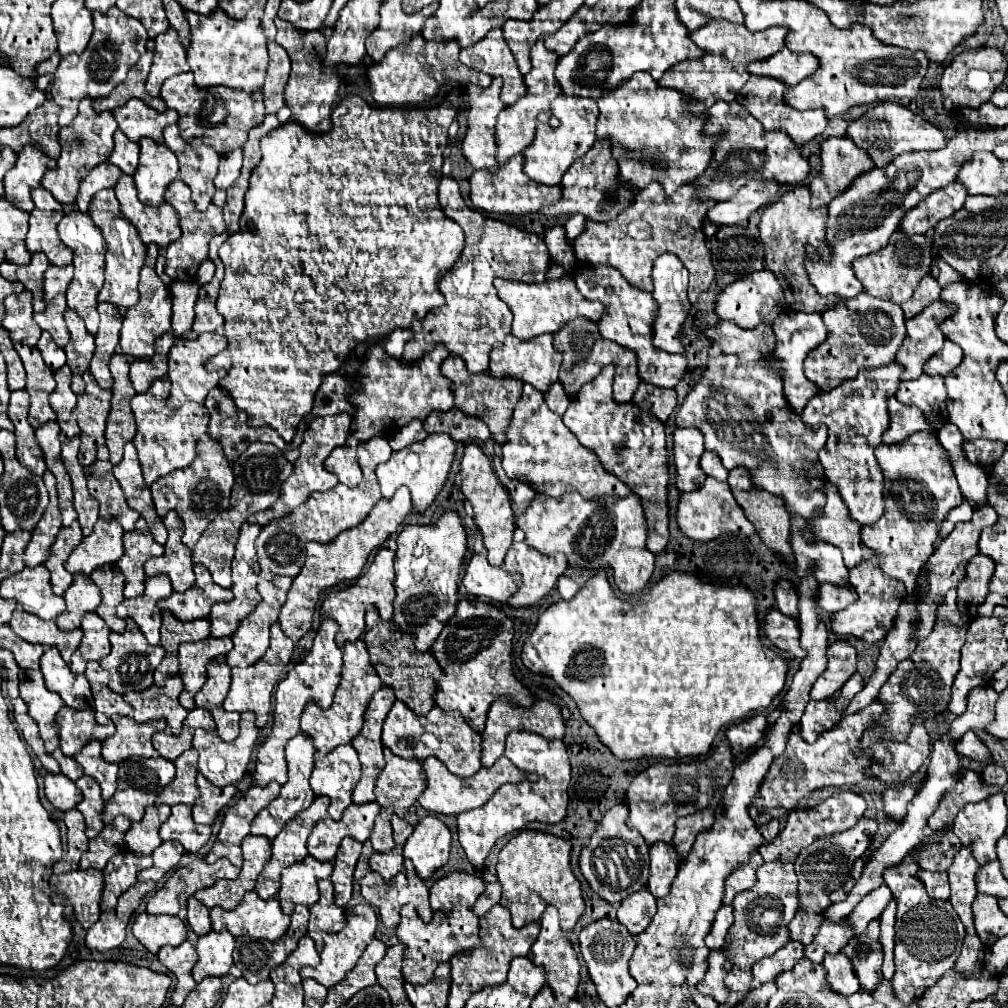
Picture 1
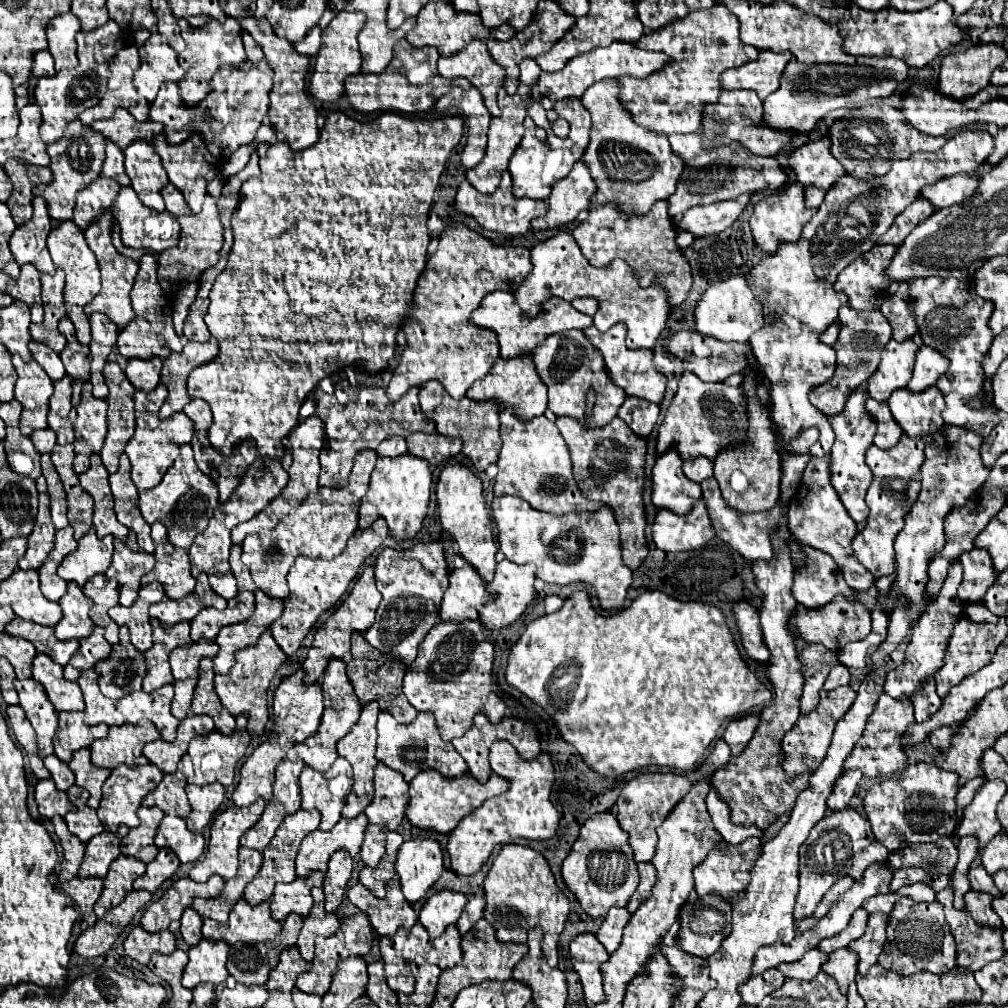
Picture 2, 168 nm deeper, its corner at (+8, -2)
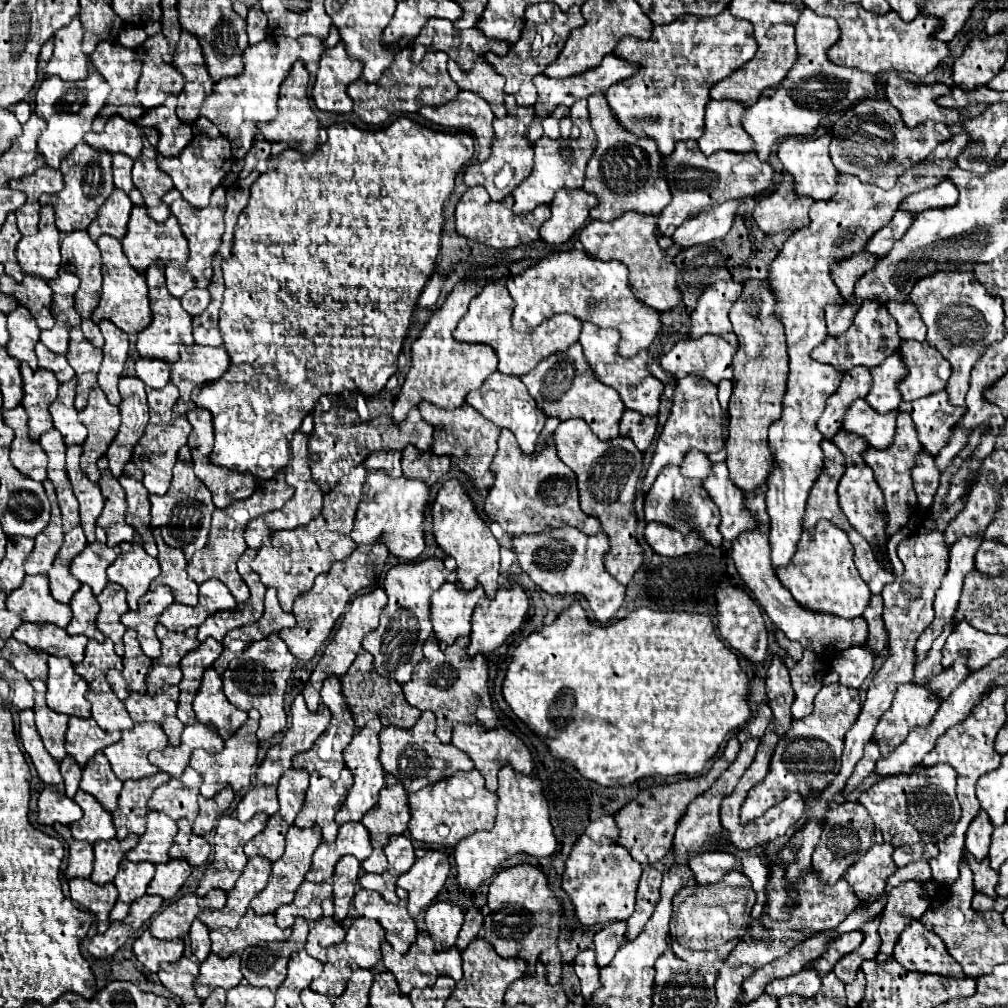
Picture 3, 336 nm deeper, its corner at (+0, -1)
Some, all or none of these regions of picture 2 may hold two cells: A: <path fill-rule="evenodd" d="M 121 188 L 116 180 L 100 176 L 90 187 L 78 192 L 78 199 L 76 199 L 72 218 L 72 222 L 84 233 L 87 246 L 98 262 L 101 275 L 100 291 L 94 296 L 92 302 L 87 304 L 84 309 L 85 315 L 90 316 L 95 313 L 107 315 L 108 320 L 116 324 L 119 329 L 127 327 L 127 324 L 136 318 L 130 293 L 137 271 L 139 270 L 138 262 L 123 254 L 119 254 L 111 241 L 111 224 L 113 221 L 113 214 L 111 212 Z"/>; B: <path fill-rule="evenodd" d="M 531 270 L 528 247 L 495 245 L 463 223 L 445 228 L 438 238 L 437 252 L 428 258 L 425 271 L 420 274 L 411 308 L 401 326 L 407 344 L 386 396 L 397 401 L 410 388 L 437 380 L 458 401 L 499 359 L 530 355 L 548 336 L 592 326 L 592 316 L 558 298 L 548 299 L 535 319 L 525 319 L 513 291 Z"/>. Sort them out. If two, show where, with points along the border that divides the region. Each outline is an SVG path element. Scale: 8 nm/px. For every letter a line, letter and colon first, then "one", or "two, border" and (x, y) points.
A: two, border (110, 212), (104, 212), (84, 233)
B: two, border (512, 292), (489, 292), (467, 318), (477, 327), (494, 333), (500, 358)

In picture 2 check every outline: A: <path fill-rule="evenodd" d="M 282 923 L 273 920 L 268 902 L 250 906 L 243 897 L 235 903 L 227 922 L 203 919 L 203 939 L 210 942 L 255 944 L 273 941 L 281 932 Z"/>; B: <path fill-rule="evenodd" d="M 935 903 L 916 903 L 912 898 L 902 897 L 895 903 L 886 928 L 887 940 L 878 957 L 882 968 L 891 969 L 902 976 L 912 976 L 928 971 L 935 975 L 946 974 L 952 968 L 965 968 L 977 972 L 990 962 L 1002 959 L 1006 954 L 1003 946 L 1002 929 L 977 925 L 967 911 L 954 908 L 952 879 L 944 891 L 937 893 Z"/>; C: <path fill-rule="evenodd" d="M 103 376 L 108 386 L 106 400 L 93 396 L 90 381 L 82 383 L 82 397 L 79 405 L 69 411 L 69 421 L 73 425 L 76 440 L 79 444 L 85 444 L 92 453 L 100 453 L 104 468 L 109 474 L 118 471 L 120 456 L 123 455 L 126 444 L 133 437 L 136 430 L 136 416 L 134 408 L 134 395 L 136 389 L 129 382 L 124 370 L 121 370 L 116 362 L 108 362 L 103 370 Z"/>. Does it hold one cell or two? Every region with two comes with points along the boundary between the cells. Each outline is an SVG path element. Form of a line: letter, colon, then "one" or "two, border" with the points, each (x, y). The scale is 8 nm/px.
A: one
B: two, border (936, 902), (939, 902), (942, 906), (944, 919), (955, 942), (955, 960), (957, 964)
C: two, border (106, 400), (106, 428), (100, 452)

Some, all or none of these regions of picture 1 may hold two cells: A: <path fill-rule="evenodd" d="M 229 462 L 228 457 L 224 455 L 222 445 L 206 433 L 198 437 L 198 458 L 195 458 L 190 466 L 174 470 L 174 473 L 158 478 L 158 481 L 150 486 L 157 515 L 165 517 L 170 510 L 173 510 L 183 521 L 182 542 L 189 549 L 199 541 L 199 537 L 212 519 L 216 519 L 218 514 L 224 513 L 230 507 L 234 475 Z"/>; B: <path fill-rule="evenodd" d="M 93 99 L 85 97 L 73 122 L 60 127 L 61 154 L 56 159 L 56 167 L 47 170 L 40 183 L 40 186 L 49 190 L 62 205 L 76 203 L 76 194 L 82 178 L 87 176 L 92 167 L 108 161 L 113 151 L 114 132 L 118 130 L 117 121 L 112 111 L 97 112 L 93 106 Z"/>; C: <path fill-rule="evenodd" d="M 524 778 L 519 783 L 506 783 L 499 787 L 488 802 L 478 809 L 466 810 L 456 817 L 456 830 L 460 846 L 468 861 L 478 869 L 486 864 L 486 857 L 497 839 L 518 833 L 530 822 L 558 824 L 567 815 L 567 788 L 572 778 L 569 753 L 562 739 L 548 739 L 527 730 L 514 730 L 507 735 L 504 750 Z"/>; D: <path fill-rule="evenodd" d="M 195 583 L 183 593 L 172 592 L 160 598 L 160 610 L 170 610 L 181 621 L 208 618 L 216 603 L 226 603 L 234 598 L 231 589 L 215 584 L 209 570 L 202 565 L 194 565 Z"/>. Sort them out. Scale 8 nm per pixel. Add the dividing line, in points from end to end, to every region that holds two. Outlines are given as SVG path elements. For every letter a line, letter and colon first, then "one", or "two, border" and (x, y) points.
A: one
B: one
C: one
D: one

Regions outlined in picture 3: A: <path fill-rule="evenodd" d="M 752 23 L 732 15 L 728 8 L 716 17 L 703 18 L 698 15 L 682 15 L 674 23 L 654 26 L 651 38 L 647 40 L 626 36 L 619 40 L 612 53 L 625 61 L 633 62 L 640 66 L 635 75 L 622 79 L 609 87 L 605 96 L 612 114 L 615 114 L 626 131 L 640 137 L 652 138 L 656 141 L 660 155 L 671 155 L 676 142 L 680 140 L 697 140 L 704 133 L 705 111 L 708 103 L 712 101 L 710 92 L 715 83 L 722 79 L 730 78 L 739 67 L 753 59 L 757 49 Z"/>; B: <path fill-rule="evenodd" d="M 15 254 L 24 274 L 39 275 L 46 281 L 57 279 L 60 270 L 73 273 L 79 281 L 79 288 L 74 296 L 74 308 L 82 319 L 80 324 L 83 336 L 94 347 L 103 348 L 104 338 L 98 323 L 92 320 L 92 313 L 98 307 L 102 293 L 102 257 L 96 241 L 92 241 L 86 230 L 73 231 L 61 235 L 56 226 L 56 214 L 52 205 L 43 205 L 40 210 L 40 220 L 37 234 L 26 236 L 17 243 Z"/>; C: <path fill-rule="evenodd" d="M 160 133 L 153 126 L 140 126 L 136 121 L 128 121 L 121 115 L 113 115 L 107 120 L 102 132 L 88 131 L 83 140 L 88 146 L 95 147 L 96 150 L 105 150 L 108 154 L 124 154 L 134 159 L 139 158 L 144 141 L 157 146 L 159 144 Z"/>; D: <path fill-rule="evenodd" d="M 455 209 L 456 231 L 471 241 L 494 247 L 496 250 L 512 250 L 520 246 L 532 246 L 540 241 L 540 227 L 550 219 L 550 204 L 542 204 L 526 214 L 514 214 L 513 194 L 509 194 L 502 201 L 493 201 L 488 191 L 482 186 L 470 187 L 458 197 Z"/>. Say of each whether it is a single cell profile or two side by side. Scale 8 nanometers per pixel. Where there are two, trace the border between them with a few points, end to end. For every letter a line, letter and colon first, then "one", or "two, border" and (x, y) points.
A: one
B: two, border (62, 235), (59, 240), (61, 268)
C: one
D: one

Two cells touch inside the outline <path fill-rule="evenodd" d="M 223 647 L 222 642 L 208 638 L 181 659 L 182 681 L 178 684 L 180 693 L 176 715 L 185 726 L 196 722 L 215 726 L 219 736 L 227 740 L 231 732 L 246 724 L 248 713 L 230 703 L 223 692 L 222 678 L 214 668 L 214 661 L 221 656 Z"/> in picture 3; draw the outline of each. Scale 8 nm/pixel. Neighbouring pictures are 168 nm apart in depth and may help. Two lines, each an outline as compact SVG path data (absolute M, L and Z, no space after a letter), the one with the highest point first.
M212 638L200 642L199 648L194 649L181 659L182 681L176 715L185 726L196 723L196 715L192 708L195 692L199 689L204 671L214 666L214 661L221 656L224 646L222 642Z
M214 666L204 671L199 689L192 701L192 708L196 722L215 726L219 736L224 740L247 722L248 713L227 700L223 692L222 678L216 673Z

